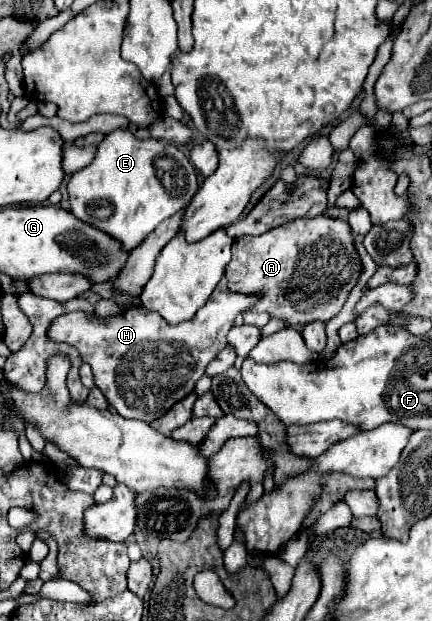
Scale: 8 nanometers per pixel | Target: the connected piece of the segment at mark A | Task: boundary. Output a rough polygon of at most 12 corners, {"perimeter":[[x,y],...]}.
{"perimeter":[[327,215],[237,237],[227,287],[291,327],[335,317],[363,271]]}

